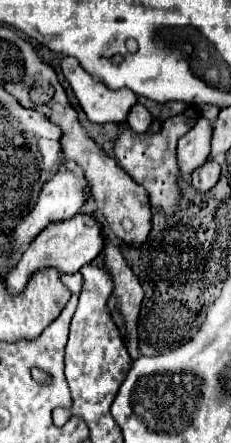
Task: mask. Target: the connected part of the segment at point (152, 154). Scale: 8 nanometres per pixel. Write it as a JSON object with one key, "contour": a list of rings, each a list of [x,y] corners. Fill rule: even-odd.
{"contour":[[[187,108],[183,114],[167,118],[163,122],[163,128],[157,134],[137,134],[133,130],[121,130],[119,138],[115,142],[115,154],[119,158],[119,166],[137,182],[141,184],[151,198],[151,206],[161,208],[165,214],[173,214],[177,204],[179,204],[179,186],[177,186],[177,178],[179,178],[179,166],[177,166],[177,158],[175,158],[175,148],[177,148],[177,140],[187,134],[195,122],[197,122],[199,114],[195,108]]]}

